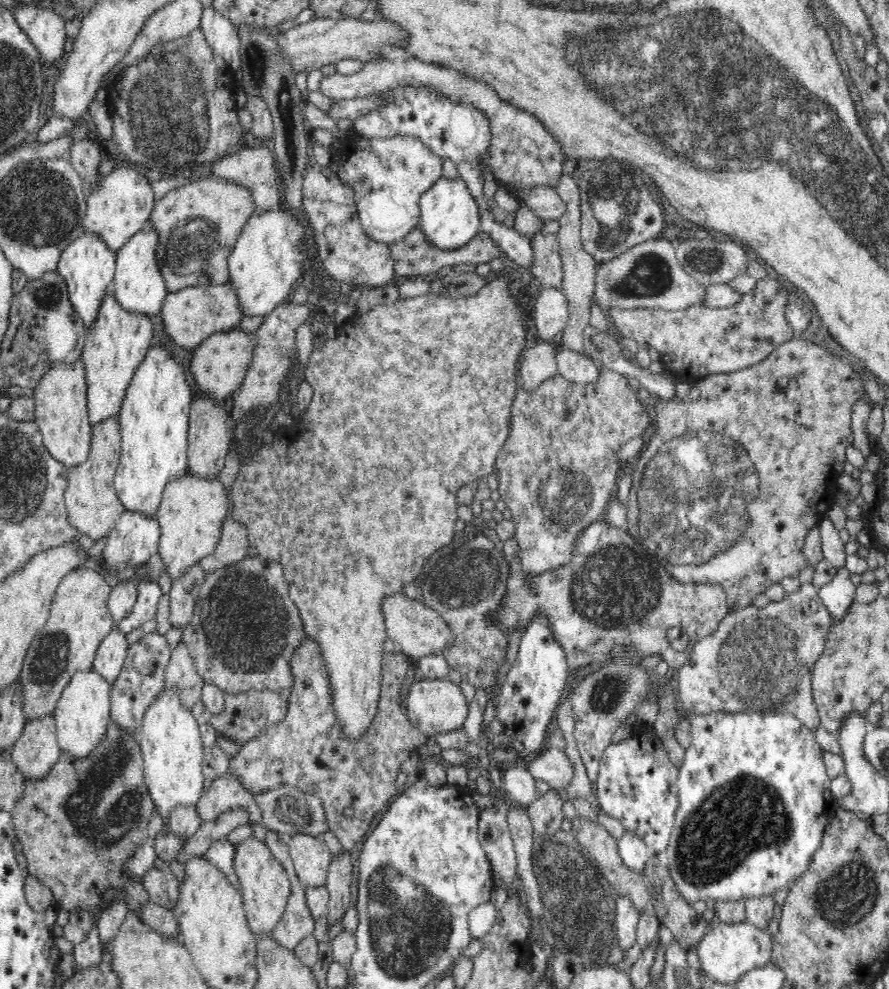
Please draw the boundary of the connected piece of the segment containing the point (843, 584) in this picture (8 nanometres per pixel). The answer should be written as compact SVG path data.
M840 567L830 582L818 588L832 622L839 621L855 600L856 586L850 581L850 574L847 567Z

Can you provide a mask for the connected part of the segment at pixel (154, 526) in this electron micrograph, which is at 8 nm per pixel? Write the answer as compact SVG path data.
M124 510L100 555L100 572L118 568L119 562L123 563L123 568L143 566L158 551L160 536L159 522L155 517L148 517L140 510Z

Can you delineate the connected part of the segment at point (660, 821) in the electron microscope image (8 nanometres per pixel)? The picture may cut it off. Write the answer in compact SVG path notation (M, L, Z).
M640 724L642 732L632 732L632 736L624 742L609 744L601 754L598 762L596 794L601 812L614 817L628 830L640 837L651 853L659 853L667 849L676 808L679 806L678 774L679 769L670 761L666 746L662 739L652 732L648 724Z

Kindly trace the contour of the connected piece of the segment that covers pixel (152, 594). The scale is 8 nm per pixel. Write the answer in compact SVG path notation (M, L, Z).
M150 574L146 575L145 582L140 584L136 582L136 589L137 599L133 609L117 624L118 629L124 634L152 620L156 616L158 603L163 596L156 576L150 576Z

